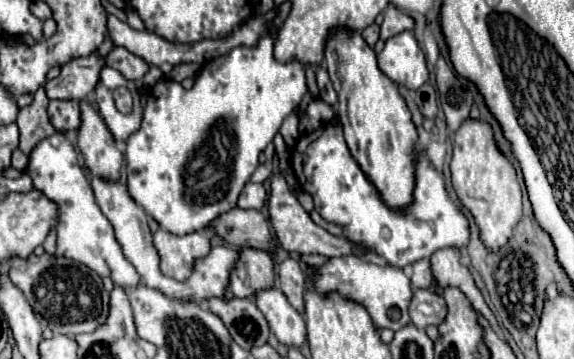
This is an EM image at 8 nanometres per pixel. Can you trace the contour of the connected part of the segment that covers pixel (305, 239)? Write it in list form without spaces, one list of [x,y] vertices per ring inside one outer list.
[[[272,175],[270,177],[270,197],[268,197],[268,213],[270,213],[270,227],[278,239],[278,243],[286,249],[286,251],[296,251],[296,253],[318,253],[318,255],[324,255],[324,257],[340,257],[340,255],[348,255],[348,253],[366,253],[364,249],[356,247],[344,239],[344,237],[332,237],[328,231],[320,229],[312,219],[310,215],[306,213],[306,209],[298,203],[296,195],[290,193],[288,185],[286,185],[286,179],[282,175]]]

